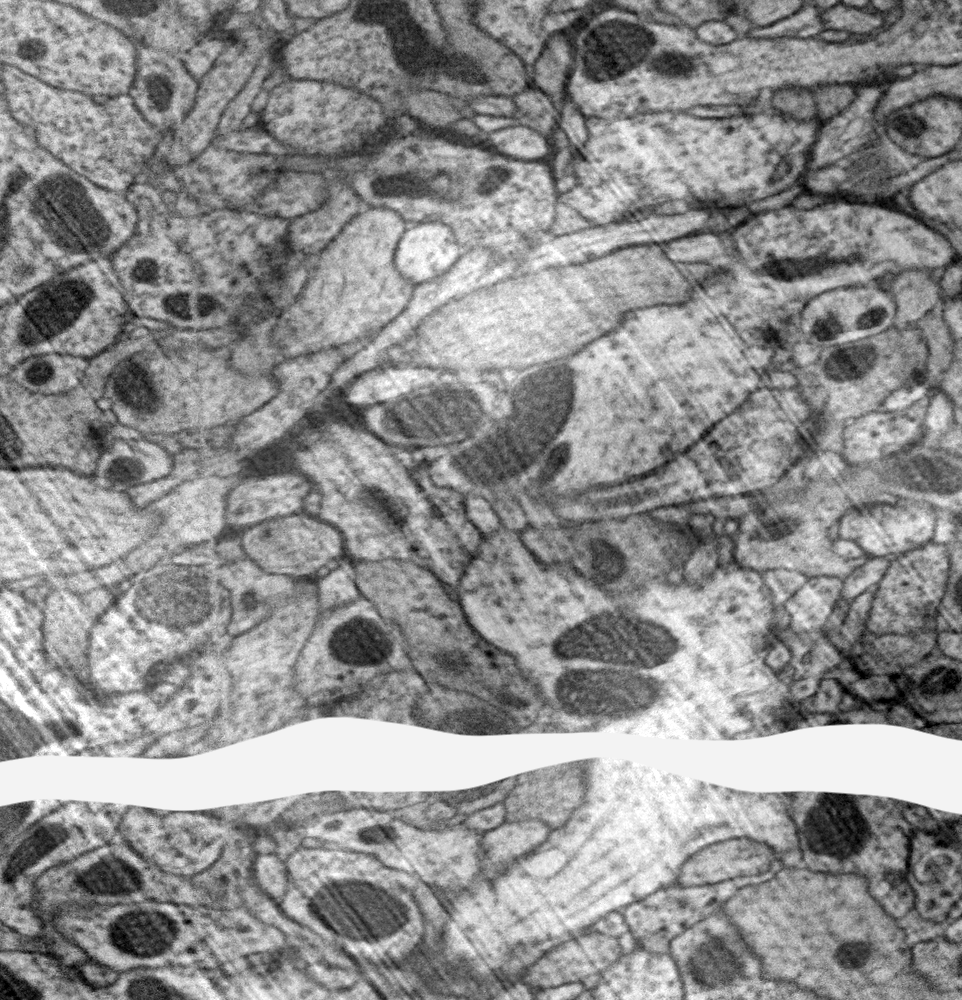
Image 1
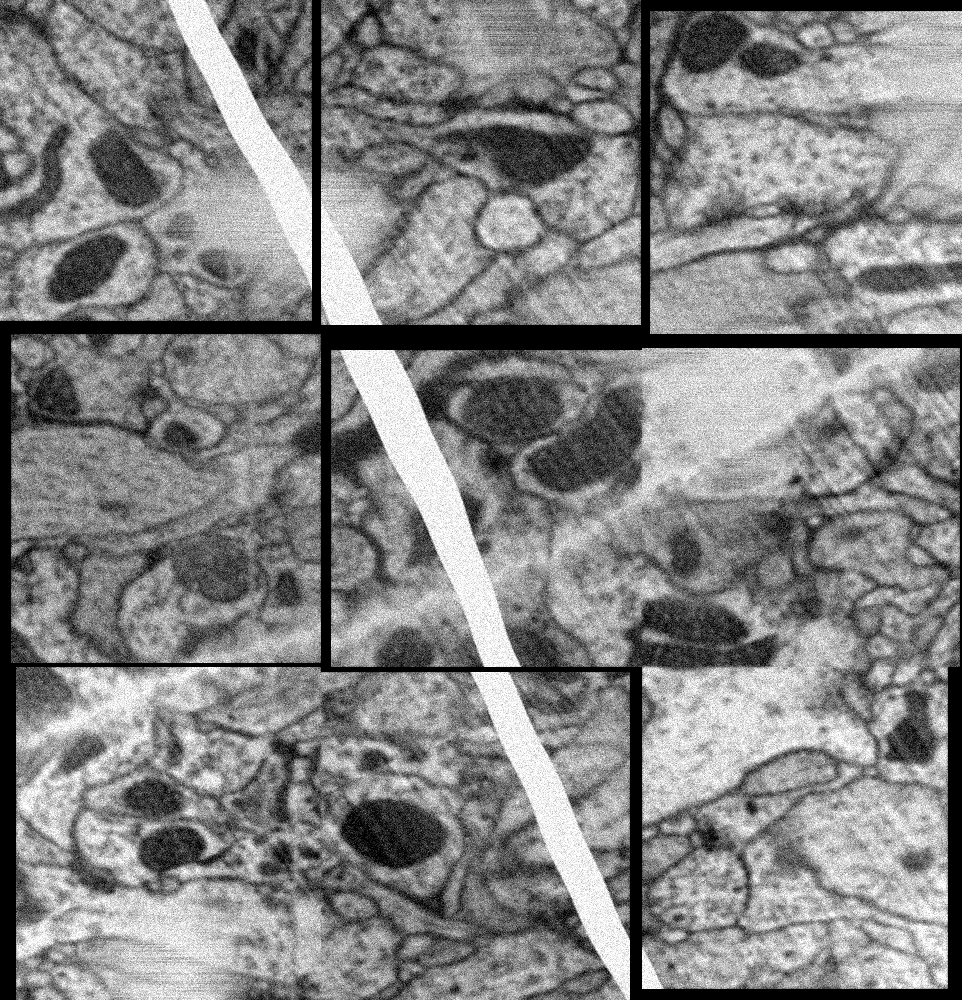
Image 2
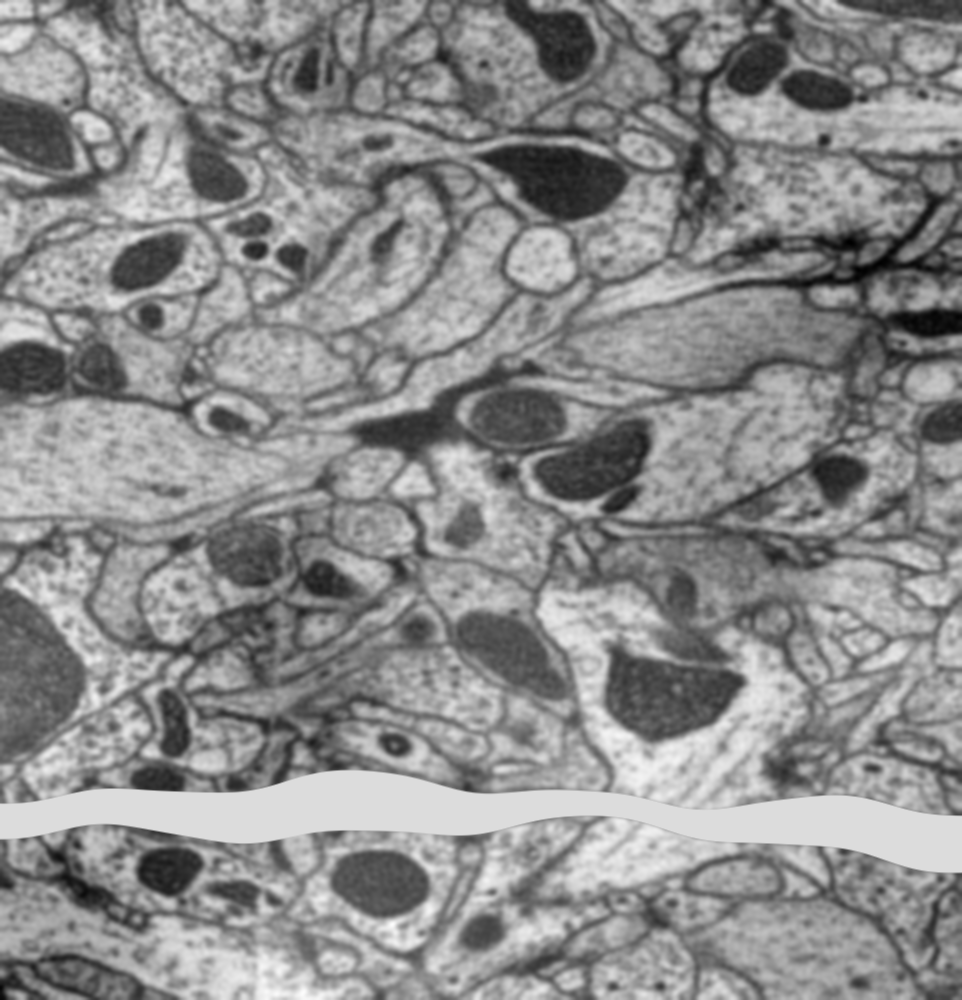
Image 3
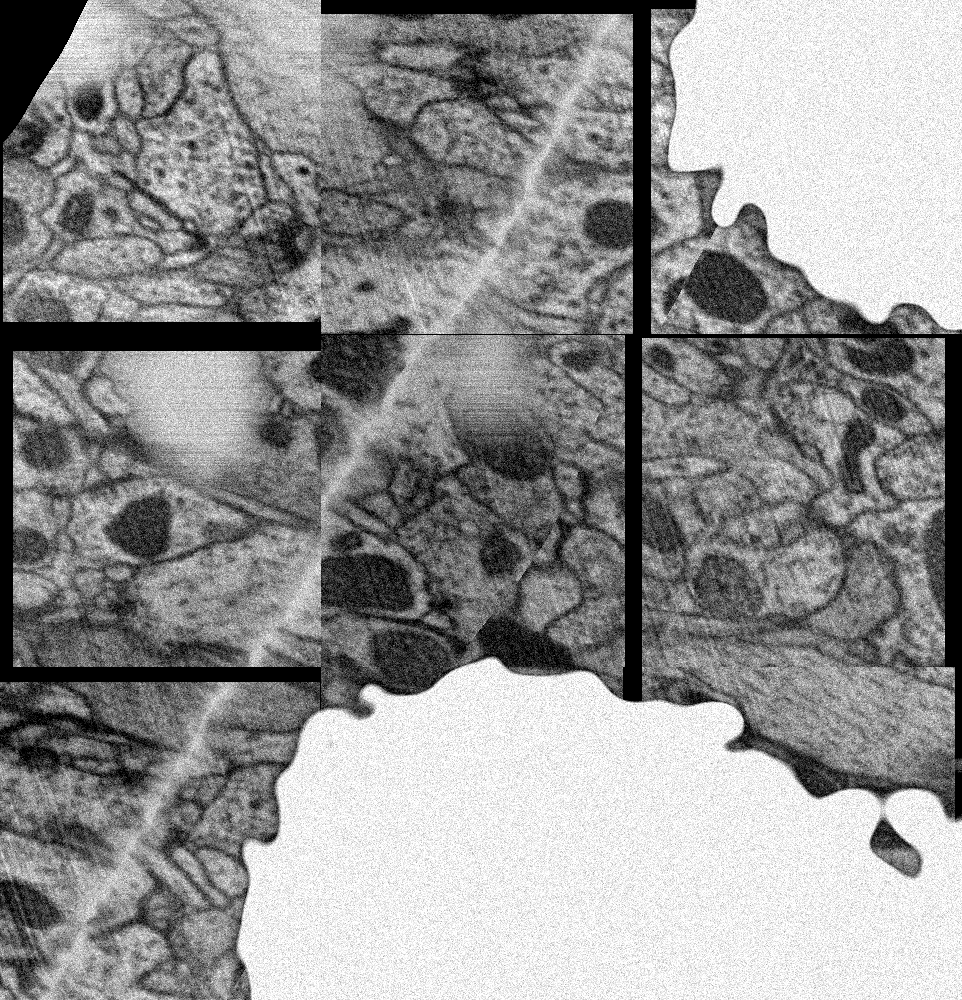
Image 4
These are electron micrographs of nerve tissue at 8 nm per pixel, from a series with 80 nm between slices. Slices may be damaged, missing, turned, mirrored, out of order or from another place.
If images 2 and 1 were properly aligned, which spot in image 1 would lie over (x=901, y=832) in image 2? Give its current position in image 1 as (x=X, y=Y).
(x=828, y=923)

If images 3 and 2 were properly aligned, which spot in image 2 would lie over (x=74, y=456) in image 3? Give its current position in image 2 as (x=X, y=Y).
(x=39, y=484)

